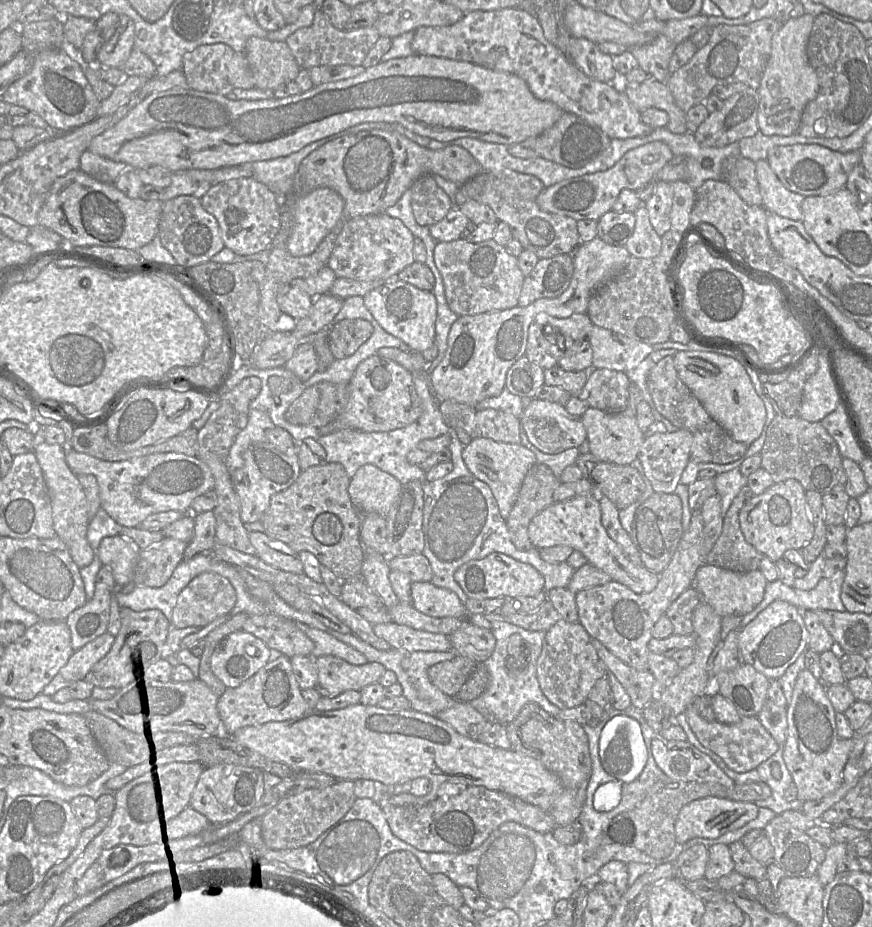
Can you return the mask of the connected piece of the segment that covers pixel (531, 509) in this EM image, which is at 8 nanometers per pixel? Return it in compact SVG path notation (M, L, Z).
M535 463L527 472L507 518L511 539L519 550L534 548L528 534L530 521L555 502L553 493L560 484L559 477L545 464Z

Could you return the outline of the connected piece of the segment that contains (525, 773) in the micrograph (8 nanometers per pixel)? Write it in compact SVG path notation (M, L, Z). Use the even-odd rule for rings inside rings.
M364 704L332 711L309 710L302 716L288 721L240 728L231 737L238 744L270 760L287 764L303 772L325 773L337 780L368 779L380 783L382 788L389 788L425 777L437 789L446 782L483 786L489 790L518 797L541 808L554 818L558 826L566 826L578 820L581 812L581 809L576 807L576 790L565 788L560 779L539 760L512 748L493 747L465 737L439 718L415 710L392 710Z

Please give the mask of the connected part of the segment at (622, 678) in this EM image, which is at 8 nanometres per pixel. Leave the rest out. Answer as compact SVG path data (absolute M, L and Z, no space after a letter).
M591 638L599 658L607 671L612 673L630 697L631 706L642 710L653 698L655 678L649 670L636 670L611 653L599 640Z

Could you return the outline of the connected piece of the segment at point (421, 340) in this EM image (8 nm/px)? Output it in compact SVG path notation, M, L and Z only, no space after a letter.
M394 278L367 293L363 299L379 325L389 334L401 339L409 350L422 353L435 344L437 301L432 292L420 290Z

